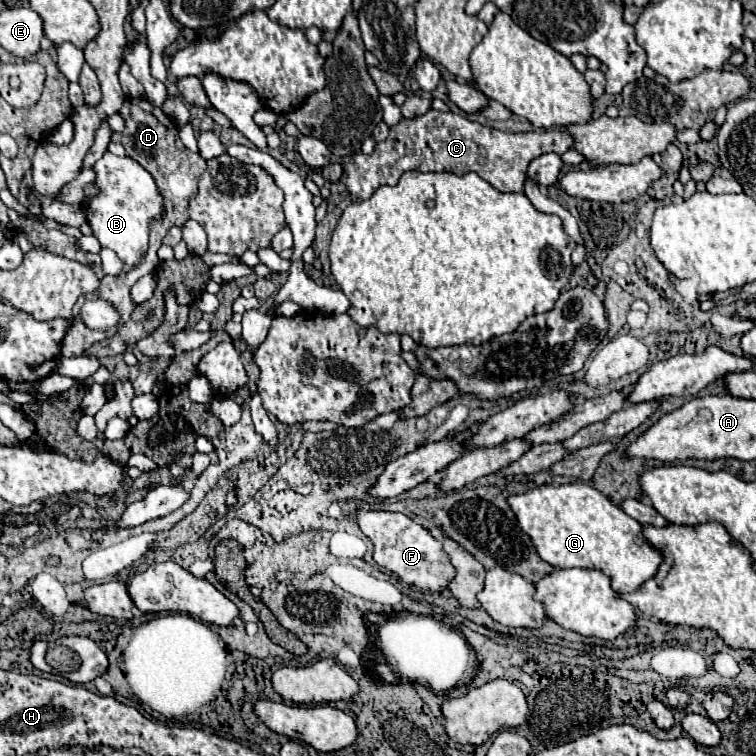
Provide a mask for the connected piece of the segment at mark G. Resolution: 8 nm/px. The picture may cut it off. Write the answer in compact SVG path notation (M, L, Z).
M587 484L539 486L509 498L519 526L531 536L539 556L555 568L595 568L611 578L617 592L635 592L663 564L663 554L647 542L643 526Z

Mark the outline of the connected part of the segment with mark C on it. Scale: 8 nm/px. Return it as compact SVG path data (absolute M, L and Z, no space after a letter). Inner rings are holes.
M429 110L423 116L401 120L389 128L385 142L379 142L373 154L355 154L345 164L347 170L347 190L359 200L369 200L379 186L395 186L399 176L407 170L419 172L453 172L457 176L475 172L487 180L499 192L523 192L525 170L529 162L541 154L555 152L563 154L571 148L573 140L563 130L545 130L545 132L525 132L509 134L499 132L479 122L471 122L465 116L453 112Z

